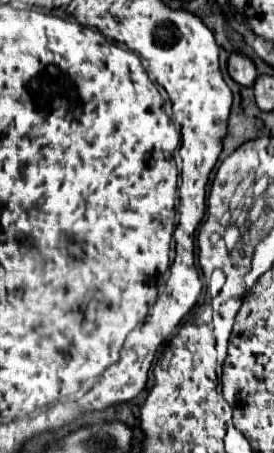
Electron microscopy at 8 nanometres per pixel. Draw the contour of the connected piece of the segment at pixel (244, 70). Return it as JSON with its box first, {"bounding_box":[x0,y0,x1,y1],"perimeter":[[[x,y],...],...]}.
{"bounding_box":[228,53,258,87],"perimeter":[[[234,53],[228,61],[228,75],[242,87],[254,87],[254,81],[258,77],[252,59],[238,53]]]}

